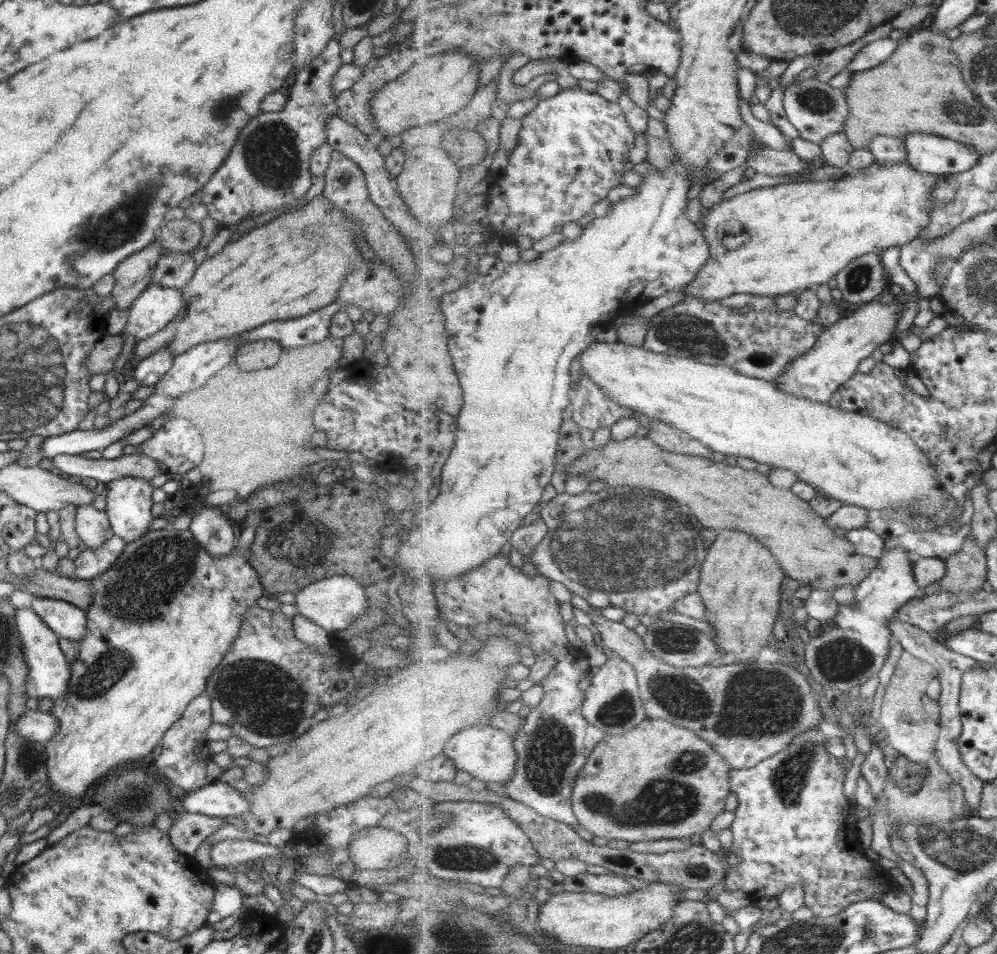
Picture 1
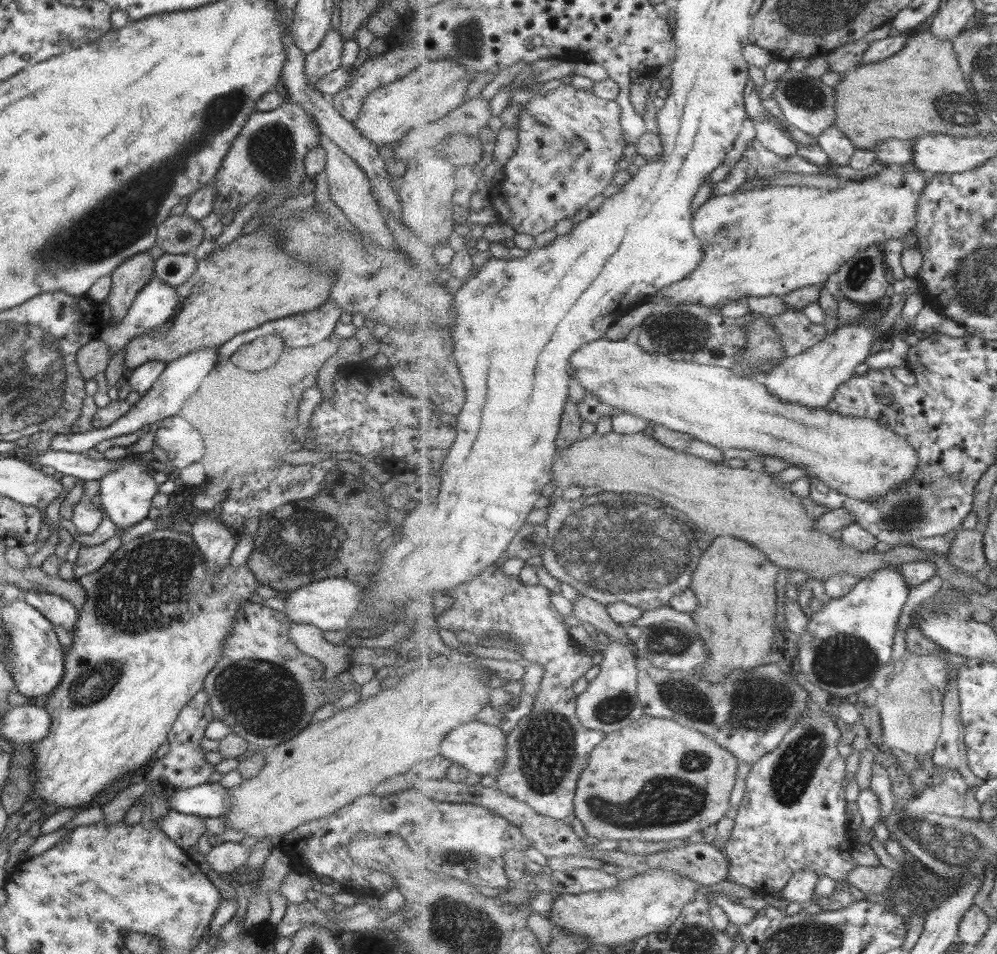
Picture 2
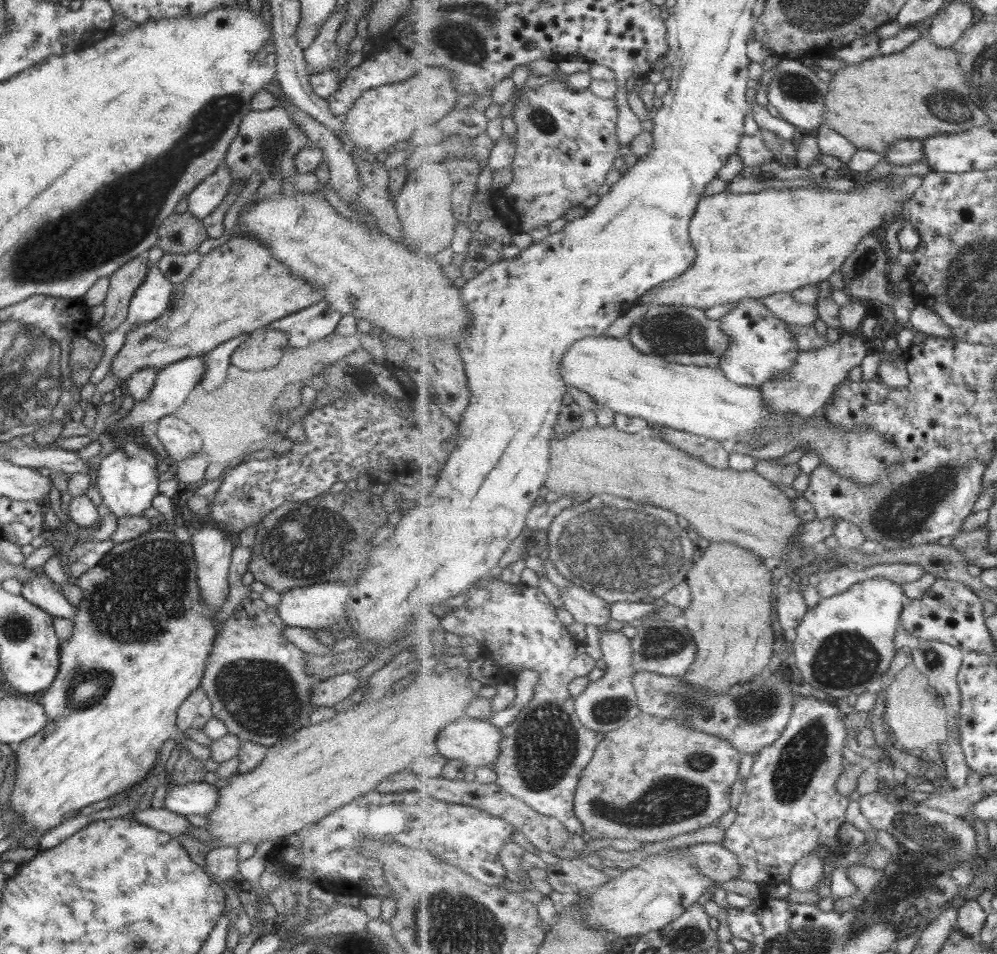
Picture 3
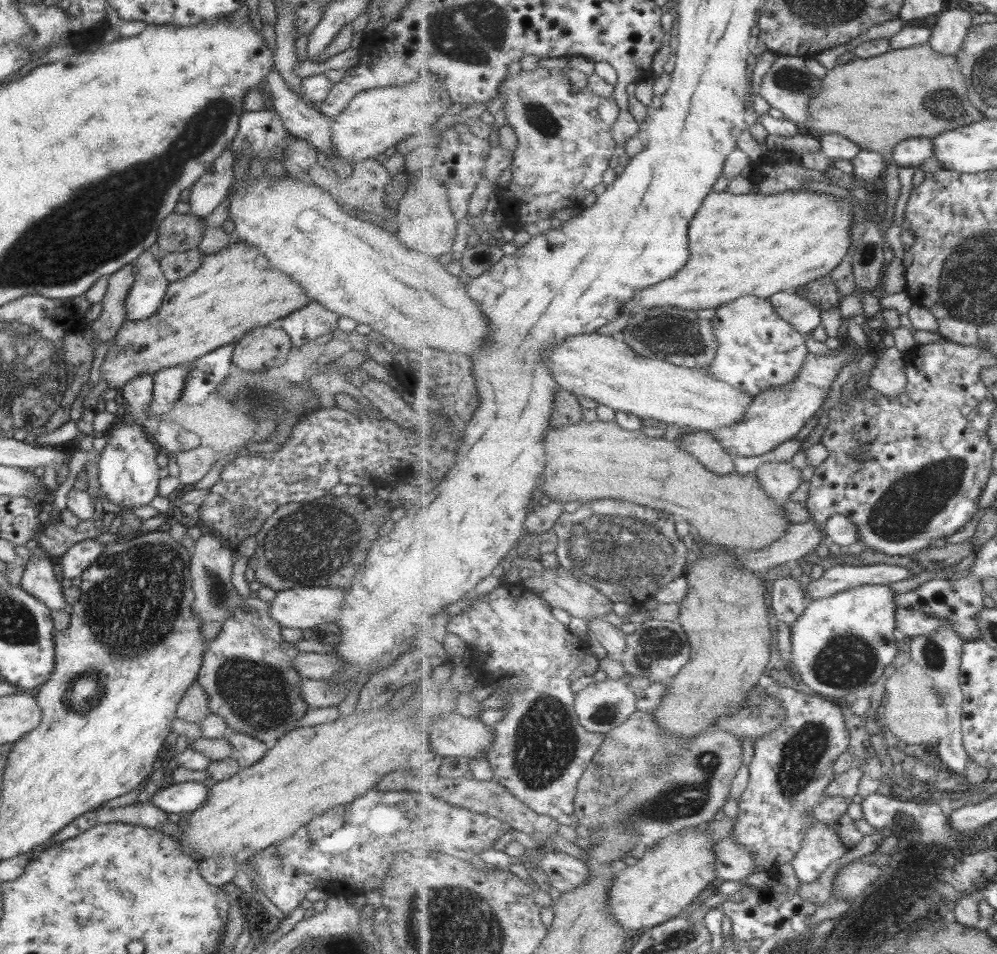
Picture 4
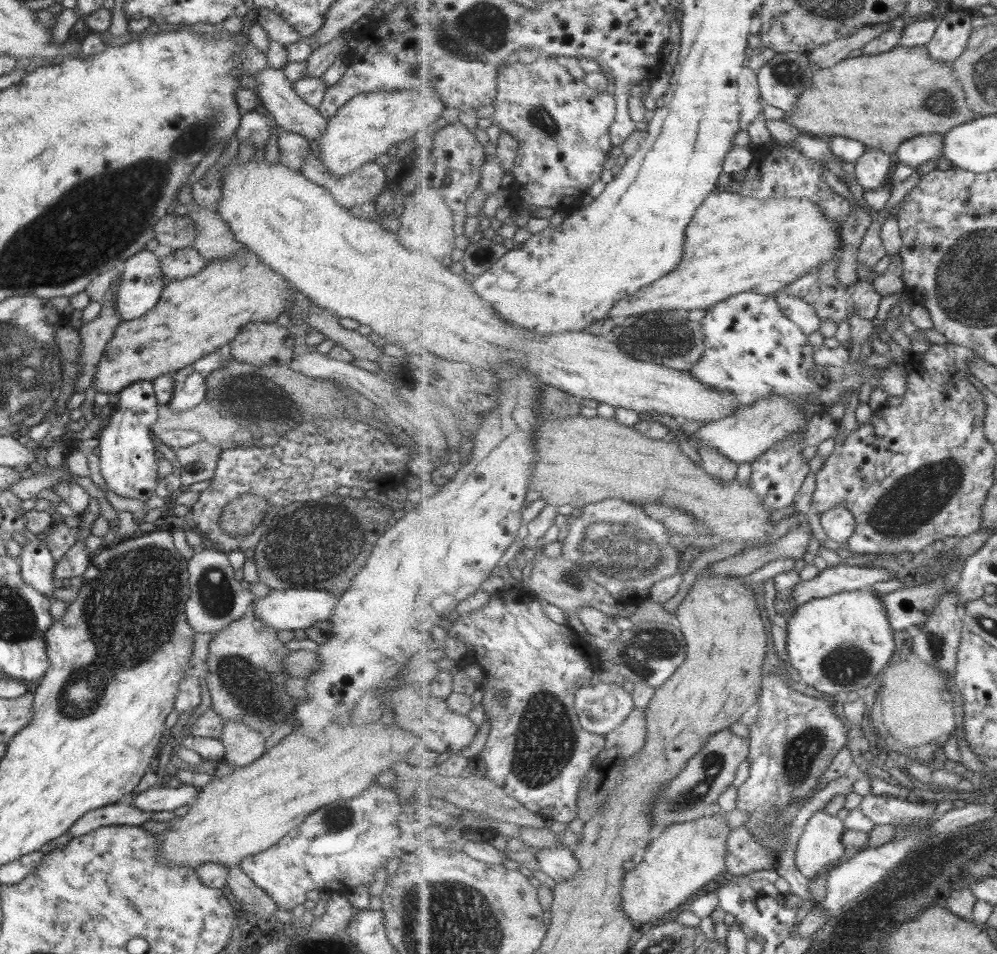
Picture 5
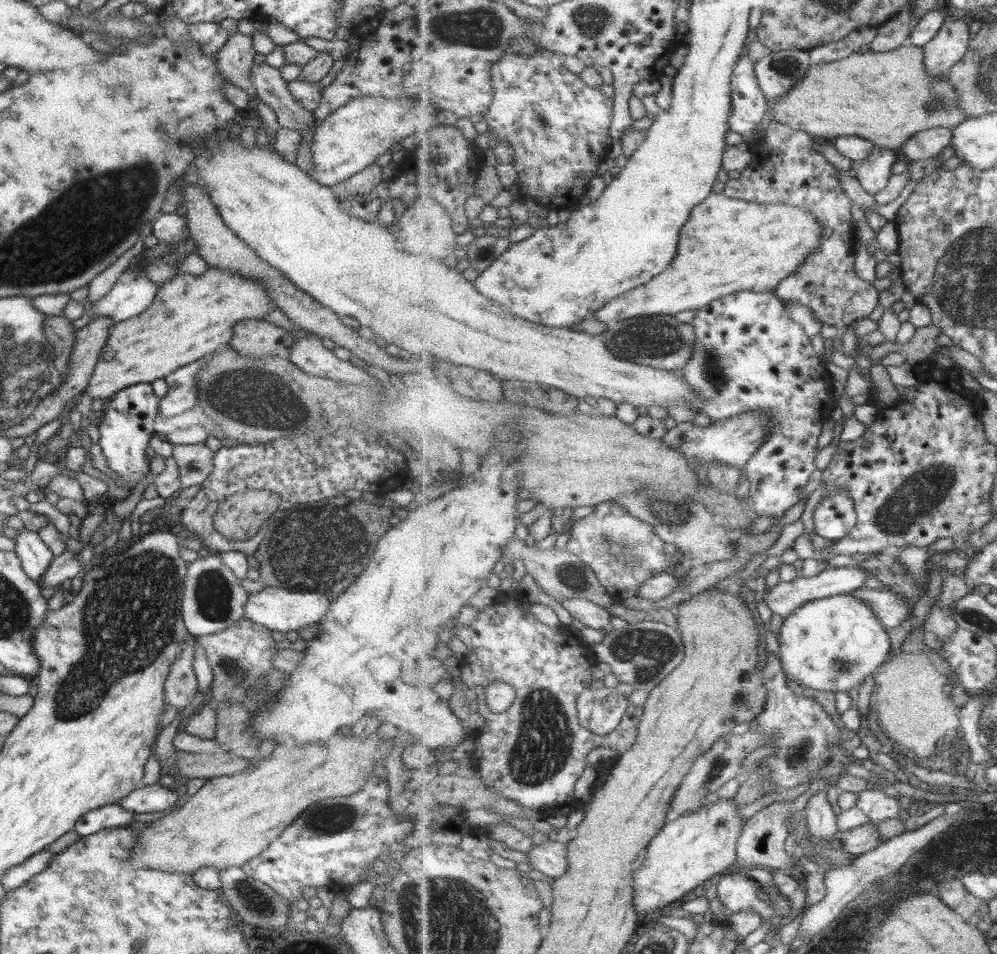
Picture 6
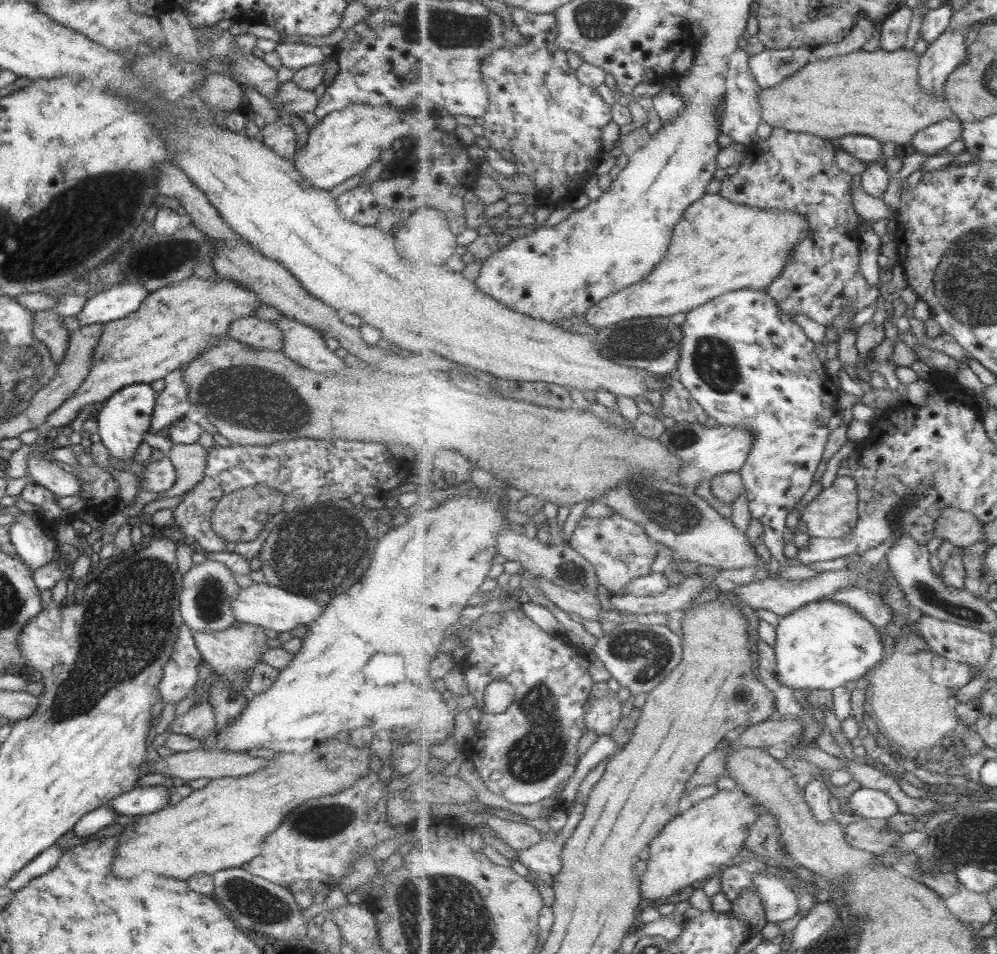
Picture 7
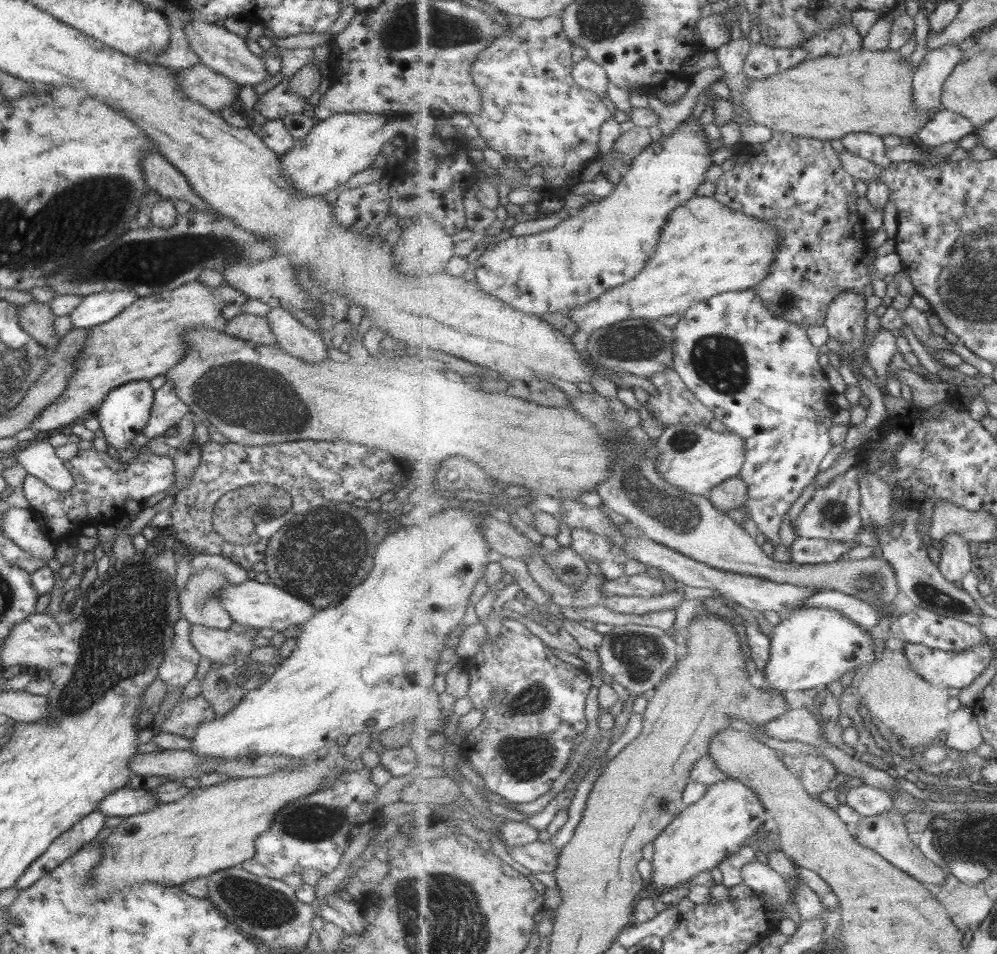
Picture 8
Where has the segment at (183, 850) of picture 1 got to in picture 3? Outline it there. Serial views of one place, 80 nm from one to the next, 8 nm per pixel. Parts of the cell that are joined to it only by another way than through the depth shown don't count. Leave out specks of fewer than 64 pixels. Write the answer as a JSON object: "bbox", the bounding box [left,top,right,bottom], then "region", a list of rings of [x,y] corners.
{"bbox":[127,806,189,840],"region":[[[150,806],[147,810],[137,814],[128,814],[127,818],[133,819],[133,822],[163,832],[177,840],[180,836],[188,834],[187,828],[189,828],[189,822],[183,816],[168,812],[163,807],[153,809]]]}

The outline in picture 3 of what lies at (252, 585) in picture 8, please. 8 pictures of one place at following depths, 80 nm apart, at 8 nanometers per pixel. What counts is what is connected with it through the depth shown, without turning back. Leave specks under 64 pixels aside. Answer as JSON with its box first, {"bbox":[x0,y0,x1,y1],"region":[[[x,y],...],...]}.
{"bbox":[276,582,349,629],"region":[[[325,582],[325,584],[313,584],[313,586],[292,588],[280,595],[280,602],[276,608],[276,615],[287,627],[329,629],[334,625],[345,622],[346,602],[349,591],[341,582]]]}

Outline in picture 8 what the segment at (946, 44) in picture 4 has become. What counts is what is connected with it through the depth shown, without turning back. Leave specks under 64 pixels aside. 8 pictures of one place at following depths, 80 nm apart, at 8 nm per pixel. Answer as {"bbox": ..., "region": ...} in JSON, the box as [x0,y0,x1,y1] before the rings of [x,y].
{"bbox":[913,45,964,112],"region":[[[945,45],[927,52],[914,71],[913,93],[923,112],[943,109],[944,85],[956,66],[964,59],[960,45]]]}

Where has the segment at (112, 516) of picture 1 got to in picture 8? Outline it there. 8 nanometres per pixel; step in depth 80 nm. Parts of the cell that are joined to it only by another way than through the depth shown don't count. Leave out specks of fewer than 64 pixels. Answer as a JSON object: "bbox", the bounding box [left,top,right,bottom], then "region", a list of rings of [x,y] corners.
{"bbox":[96,380,154,450],"region":[[[147,380],[128,382],[110,390],[100,404],[96,416],[99,422],[98,430],[103,433],[102,438],[105,439],[106,444],[115,450],[130,448],[131,440],[135,438],[135,435],[141,434],[147,425],[153,399],[154,390]]]}

